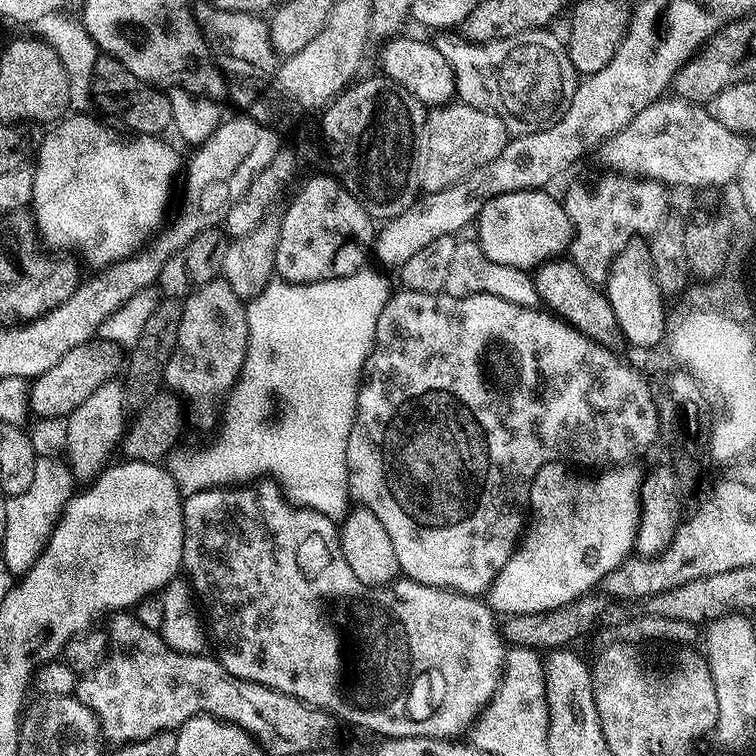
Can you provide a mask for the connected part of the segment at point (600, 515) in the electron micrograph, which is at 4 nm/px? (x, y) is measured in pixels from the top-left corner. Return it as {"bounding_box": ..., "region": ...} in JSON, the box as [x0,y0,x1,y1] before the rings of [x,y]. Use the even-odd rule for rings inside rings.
{"bounding_box":[487,462,642,616],"region":[[[563,462],[544,466],[534,476],[534,482],[530,486],[530,523],[516,551],[488,589],[487,603],[497,613],[521,616],[554,610],[579,596],[591,593],[595,589],[592,587],[595,584],[597,587],[604,576],[610,574],[610,570],[633,555],[640,521],[641,479],[642,472],[636,466],[621,466],[599,474],[577,474]]]}

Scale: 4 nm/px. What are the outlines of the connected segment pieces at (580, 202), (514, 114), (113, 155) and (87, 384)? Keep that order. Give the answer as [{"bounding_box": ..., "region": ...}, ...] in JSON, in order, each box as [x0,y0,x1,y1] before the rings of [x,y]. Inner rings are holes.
[{"bounding_box":[562,174,664,286],"region":[[[636,174],[612,175],[616,176],[604,176],[597,184],[572,184],[562,195],[566,214],[574,222],[571,255],[581,274],[595,286],[607,281],[616,256],[637,237],[645,238],[649,229],[656,228],[664,212],[659,180],[641,178]]]},{"bounding_box":[434,30,578,137],"region":[[[448,30],[437,36],[440,37],[435,37],[434,43],[456,79],[459,103],[494,113],[513,137],[550,130],[570,110],[578,73],[570,62],[565,41],[552,30],[523,32],[485,44],[476,44]]]},{"bounding_box":[31,114,182,266],"region":[[[88,114],[76,115],[80,116],[69,115],[47,129],[34,166],[36,174],[31,207],[38,208],[38,222],[47,239],[69,240],[77,244],[90,263],[100,264],[96,266],[117,264],[139,252],[165,223],[164,211],[172,196],[172,183],[175,180],[177,183],[182,168],[182,156],[180,160],[179,154],[160,136],[115,132],[111,128],[113,125],[103,119],[84,116]]]},{"bounding_box":[27,338,122,419],"region":[[[93,338],[82,346],[74,346],[70,354],[62,354],[62,358],[54,366],[50,366],[50,370],[31,381],[27,394],[31,415],[46,419],[55,416],[67,417],[74,410],[78,410],[78,406],[82,406],[82,402],[86,402],[86,398],[90,398],[90,394],[94,394],[94,390],[102,386],[102,382],[113,379],[119,368],[121,371],[122,352],[113,343]]]}]

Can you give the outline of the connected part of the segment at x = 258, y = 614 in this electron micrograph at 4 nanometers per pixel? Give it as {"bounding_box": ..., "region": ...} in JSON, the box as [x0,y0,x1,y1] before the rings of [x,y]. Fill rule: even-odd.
{"bounding_box":[182,478,506,737],"region":[[[256,478],[251,482],[241,483],[239,486],[207,488],[201,492],[187,493],[184,496],[184,562],[182,572],[188,583],[192,585],[192,591],[202,609],[211,647],[212,644],[216,647],[215,659],[219,660],[220,665],[228,673],[243,680],[258,682],[262,686],[273,688],[287,696],[298,698],[303,704],[309,704],[312,708],[330,709],[333,717],[338,712],[344,712],[344,704],[340,704],[340,700],[344,700],[344,669],[350,664],[337,663],[337,660],[344,660],[344,645],[355,644],[351,657],[356,661],[360,657],[360,648],[364,648],[364,644],[356,644],[360,632],[364,632],[364,640],[368,640],[368,636],[384,636],[384,640],[392,640],[392,636],[400,636],[400,640],[408,640],[408,644],[412,644],[412,668],[420,668],[420,672],[428,672],[427,676],[430,676],[430,680],[432,680],[430,692],[436,698],[432,700],[432,706],[430,706],[432,708],[430,720],[424,722],[424,726],[422,726],[422,722],[412,722],[412,720],[404,718],[404,712],[406,712],[404,704],[406,704],[406,698],[410,692],[410,684],[418,677],[412,676],[412,680],[400,680],[400,676],[396,676],[396,680],[392,680],[392,676],[384,676],[384,680],[368,680],[368,684],[360,684],[360,688],[364,688],[364,696],[352,696],[352,700],[356,700],[356,712],[364,712],[364,720],[368,720],[368,724],[372,724],[372,732],[375,732],[377,737],[459,737],[488,705],[494,690],[500,685],[500,673],[504,671],[506,641],[498,620],[496,624],[495,618],[497,619],[497,617],[494,615],[493,609],[483,599],[467,596],[465,592],[453,592],[450,588],[426,586],[407,578],[397,578],[382,588],[371,588],[358,582],[358,578],[354,578],[354,570],[350,570],[350,566],[346,566],[346,558],[340,549],[337,521],[322,515],[321,512],[315,512],[312,508],[301,508],[293,504],[285,496],[283,488],[271,478]],[[384,700],[388,700],[388,712],[384,712],[384,708],[380,708],[380,704],[384,704]]]}

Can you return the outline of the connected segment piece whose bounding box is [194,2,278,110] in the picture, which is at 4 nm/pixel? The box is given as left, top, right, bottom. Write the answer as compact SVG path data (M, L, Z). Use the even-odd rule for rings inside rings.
M208 2L197 3L194 11L200 32L212 50L212 59L224 73L227 95L240 107L237 109L248 110L259 92L269 91L276 76L278 53L270 38L268 20L255 12L220 11Z

